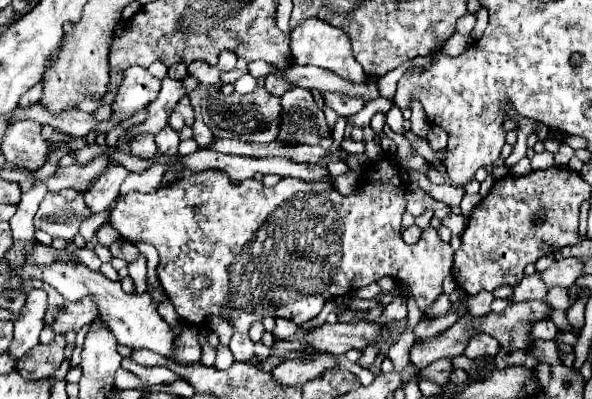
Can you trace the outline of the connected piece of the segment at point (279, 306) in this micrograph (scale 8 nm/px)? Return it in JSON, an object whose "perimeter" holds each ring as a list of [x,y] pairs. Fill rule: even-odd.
{"perimeter":[[[387,157],[379,159],[379,161],[373,162],[367,168],[363,174],[363,181],[355,189],[355,193],[351,195],[341,195],[333,183],[327,183],[323,179],[319,181],[303,181],[303,179],[295,179],[295,177],[283,177],[275,187],[265,187],[263,183],[257,183],[255,179],[245,179],[241,183],[237,181],[231,181],[231,177],[227,177],[225,171],[219,171],[219,169],[207,169],[207,171],[201,171],[201,173],[189,173],[183,171],[183,175],[177,177],[175,183],[171,185],[165,185],[165,187],[159,187],[155,193],[137,193],[137,191],[131,191],[127,193],[125,197],[121,197],[111,215],[109,215],[109,225],[113,229],[117,229],[121,233],[123,239],[129,239],[133,243],[137,243],[139,239],[141,241],[147,241],[151,243],[157,251],[159,251],[159,267],[157,267],[157,275],[159,275],[159,281],[161,281],[161,287],[165,291],[165,295],[169,297],[169,301],[175,305],[175,311],[179,313],[179,317],[185,321],[185,323],[193,323],[193,325],[199,325],[199,323],[205,323],[207,317],[211,315],[219,315],[219,317],[225,317],[231,321],[231,325],[235,327],[235,331],[243,331],[247,333],[251,323],[253,321],[261,321],[263,317],[283,317],[283,319],[289,319],[297,325],[303,325],[311,319],[315,319],[323,305],[331,299],[337,299],[337,297],[345,297],[373,281],[379,281],[381,277],[391,277],[395,279],[397,283],[405,285],[407,291],[409,291],[409,297],[413,297],[417,301],[417,307],[421,311],[423,317],[427,317],[427,309],[433,305],[433,301],[443,293],[443,279],[447,275],[451,275],[451,269],[453,269],[453,249],[449,247],[449,243],[443,242],[437,230],[433,227],[424,229],[420,240],[414,245],[407,245],[403,239],[401,239],[401,215],[405,211],[405,181],[401,179],[401,169],[395,167]]]}

